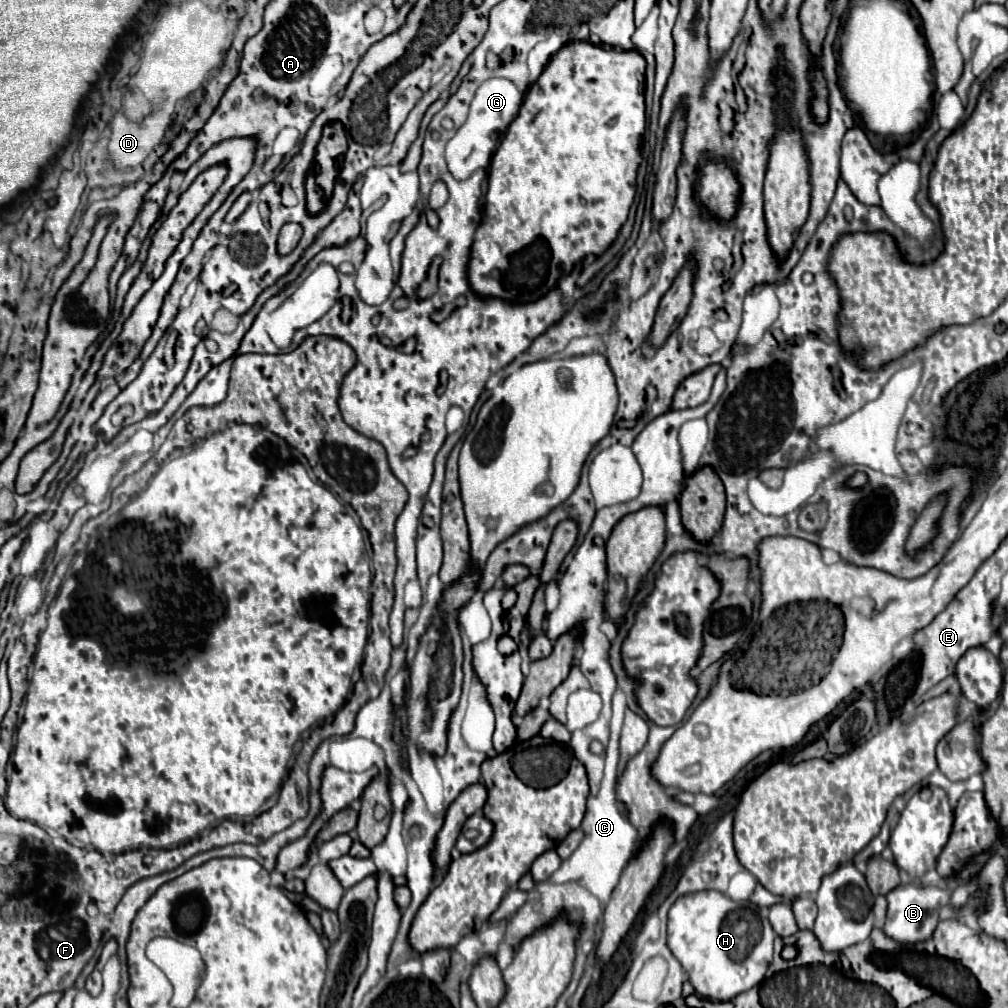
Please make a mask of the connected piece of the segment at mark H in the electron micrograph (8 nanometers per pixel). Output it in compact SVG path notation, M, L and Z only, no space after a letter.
M714 889L696 891L678 897L668 913L668 947L672 955L680 961L684 971L688 973L696 993L712 1001L730 1001L738 993L752 989L764 979L766 969L772 961L774 937L776 933L770 927L768 919L766 921L762 919L758 905L752 907L750 901L742 901L742 903L738 901L736 905L736 901Z

